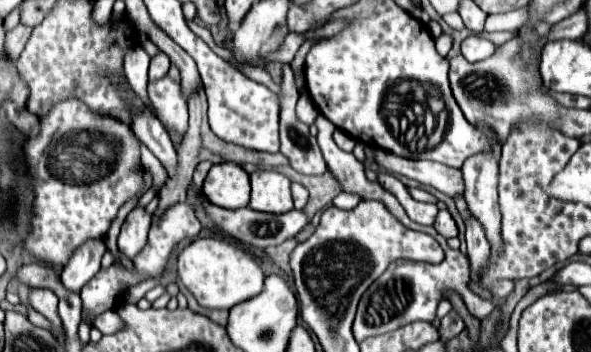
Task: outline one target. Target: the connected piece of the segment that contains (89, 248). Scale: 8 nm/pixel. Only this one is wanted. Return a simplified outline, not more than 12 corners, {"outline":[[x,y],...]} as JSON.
{"outline":[[104,241],[78,247],[62,283],[78,293],[98,273]]}

